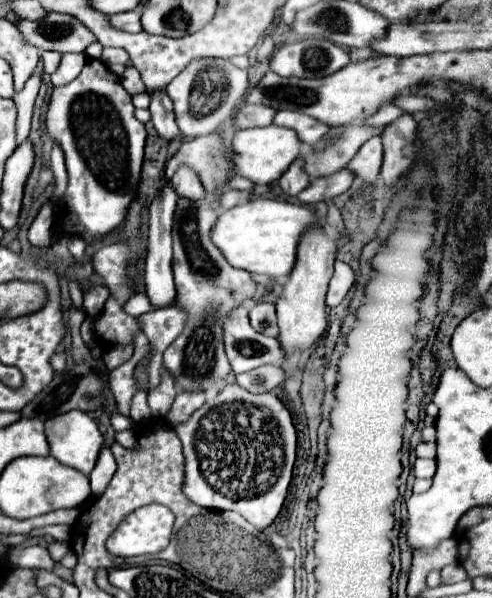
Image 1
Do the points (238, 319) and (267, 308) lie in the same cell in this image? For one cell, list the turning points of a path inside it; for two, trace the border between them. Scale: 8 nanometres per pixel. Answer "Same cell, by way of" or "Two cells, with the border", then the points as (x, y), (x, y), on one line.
Two cells, with the border (250, 305), (251, 311), (249, 312), (249, 320), (252, 324), (252, 327), (256, 331), (258, 331), (258, 333), (263, 333), (268, 337), (278, 338)

